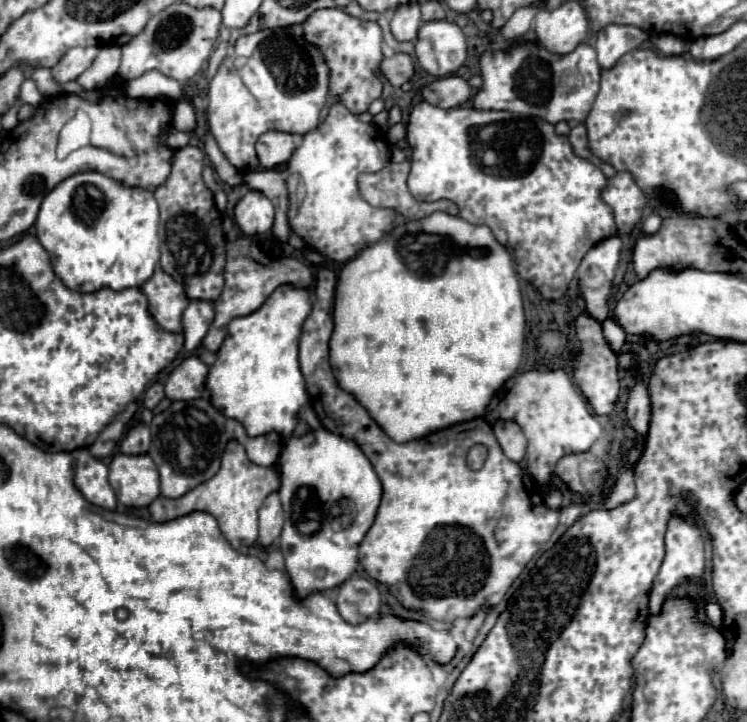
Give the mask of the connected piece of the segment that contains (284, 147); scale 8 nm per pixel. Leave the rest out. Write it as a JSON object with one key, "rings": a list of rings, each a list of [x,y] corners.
{"rings":[[[267,131],[257,139],[257,157],[263,169],[273,169],[277,165],[287,163],[289,155],[293,153],[295,141],[293,135],[281,131]]]}

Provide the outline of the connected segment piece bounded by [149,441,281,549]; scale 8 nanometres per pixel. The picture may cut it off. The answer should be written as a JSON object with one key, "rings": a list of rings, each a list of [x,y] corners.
{"rings":[[[229,441],[227,449],[223,453],[221,469],[213,479],[197,485],[193,491],[187,491],[181,499],[165,499],[163,495],[157,497],[149,505],[149,513],[151,513],[153,521],[163,523],[163,521],[187,515],[191,511],[207,511],[217,519],[219,529],[225,535],[225,539],[237,549],[239,545],[253,545],[257,541],[259,507],[261,507],[263,499],[269,493],[277,491],[279,487],[281,487],[281,479],[279,479],[279,473],[275,467],[261,467],[261,465],[251,463],[241,443]]]}

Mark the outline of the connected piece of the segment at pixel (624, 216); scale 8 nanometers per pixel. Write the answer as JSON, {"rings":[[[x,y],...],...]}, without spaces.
{"rings":[[[607,179],[607,187],[601,191],[603,201],[613,209],[619,235],[631,233],[631,229],[643,217],[647,199],[633,179]]]}

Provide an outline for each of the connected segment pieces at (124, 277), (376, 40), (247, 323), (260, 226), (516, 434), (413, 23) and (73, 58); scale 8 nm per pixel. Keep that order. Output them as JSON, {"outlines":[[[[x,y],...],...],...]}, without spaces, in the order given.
{"outlines":[[[[85,171],[85,173],[77,173],[65,181],[61,181],[41,203],[41,209],[39,209],[39,215],[37,215],[37,221],[35,221],[35,229],[37,229],[37,237],[41,241],[41,245],[49,251],[51,255],[51,263],[53,263],[53,269],[57,273],[57,277],[73,291],[97,291],[101,287],[111,287],[115,291],[121,291],[121,289],[127,289],[127,287],[139,287],[143,285],[151,275],[153,275],[153,269],[155,265],[159,263],[159,206],[153,193],[143,189],[143,187],[127,187],[103,173],[97,173],[97,171]]],[[[321,9],[315,11],[305,23],[303,23],[303,35],[309,39],[309,43],[321,47],[325,61],[331,69],[331,95],[339,95],[341,103],[349,107],[355,115],[365,113],[367,107],[381,97],[381,77],[377,73],[377,67],[383,59],[381,53],[381,27],[373,21],[361,21],[351,15],[347,15],[341,9]]],[[[279,285],[269,299],[251,315],[237,317],[229,323],[227,327],[227,337],[221,349],[217,351],[217,361],[209,369],[209,379],[207,379],[207,389],[211,391],[213,405],[227,417],[237,419],[243,423],[247,433],[251,437],[265,435],[269,431],[277,431],[283,437],[291,437],[295,425],[297,425],[297,413],[301,411],[303,405],[309,403],[309,395],[305,389],[305,379],[299,369],[297,361],[297,341],[301,335],[303,321],[309,317],[313,299],[311,299],[309,289],[301,289],[295,285]]],[[[251,189],[235,203],[233,213],[235,213],[235,223],[239,225],[239,229],[245,235],[253,237],[253,235],[263,235],[271,231],[275,207],[261,191]]],[[[497,421],[493,425],[495,437],[503,449],[503,453],[511,459],[511,461],[521,461],[525,457],[525,435],[521,431],[521,427],[513,421]]],[[[417,3],[401,5],[395,9],[395,15],[391,19],[391,33],[397,41],[413,41],[417,37],[421,23],[421,11]]],[[[75,47],[69,49],[61,57],[61,61],[53,67],[53,77],[59,83],[75,81],[87,67],[89,67],[89,47]]]]}

